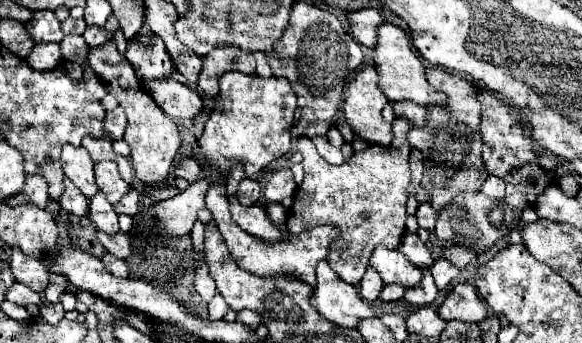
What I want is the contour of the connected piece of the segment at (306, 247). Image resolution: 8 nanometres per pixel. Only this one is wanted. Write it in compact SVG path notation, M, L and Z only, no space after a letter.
M212 183L212 187L208 187L206 193L206 207L212 211L212 217L220 229L220 233L226 239L226 245L232 253L232 257L236 259L238 267L254 273L254 275L262 275L262 277L276 277L276 275L292 275L312 287L316 287L316 275L314 269L318 265L318 261L326 259L330 243L338 237L338 231L334 231L332 227L324 225L324 227L314 227L308 231L302 231L300 235L290 235L288 239L276 241L276 243L264 243L260 239L252 239L252 235L244 233L230 217L228 211L228 201L226 201L226 185L224 183Z

